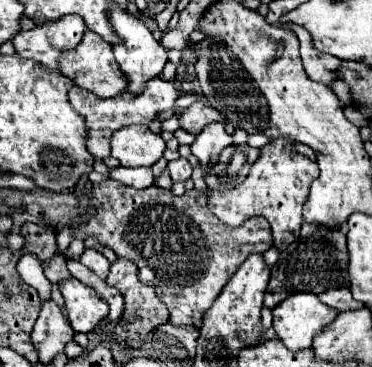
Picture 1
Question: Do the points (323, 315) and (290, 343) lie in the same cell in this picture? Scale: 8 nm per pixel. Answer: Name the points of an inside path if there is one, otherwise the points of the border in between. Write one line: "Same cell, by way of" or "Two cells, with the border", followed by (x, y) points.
Same cell, by way of (303, 325)

